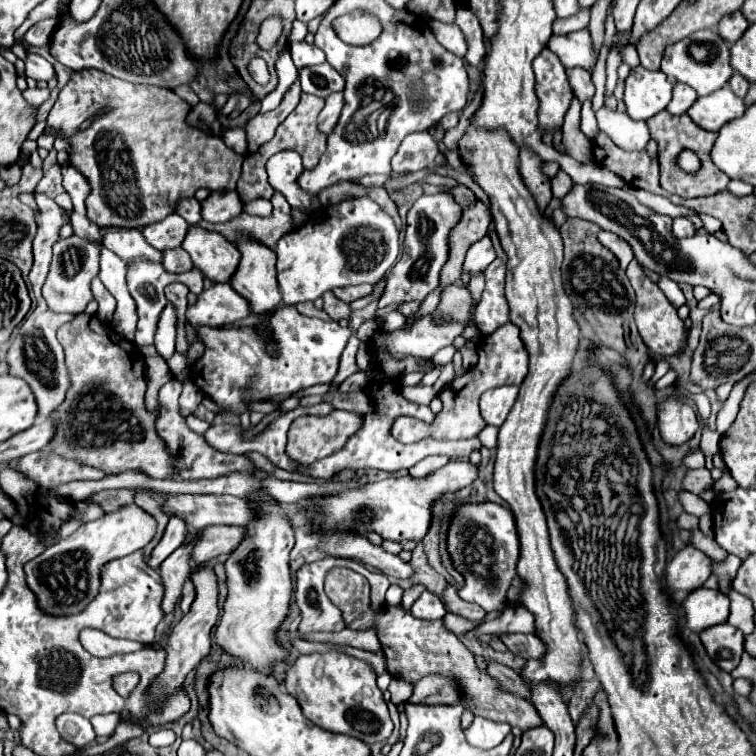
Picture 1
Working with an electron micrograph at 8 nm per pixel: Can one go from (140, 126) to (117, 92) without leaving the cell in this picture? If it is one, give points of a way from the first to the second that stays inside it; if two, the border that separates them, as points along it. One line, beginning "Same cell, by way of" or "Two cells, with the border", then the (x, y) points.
Same cell, by way of (140, 102)

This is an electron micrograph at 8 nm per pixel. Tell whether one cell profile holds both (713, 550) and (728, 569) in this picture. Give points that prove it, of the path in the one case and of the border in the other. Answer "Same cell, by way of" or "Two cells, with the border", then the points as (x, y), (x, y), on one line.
Two cells, with the border (713, 562), (723, 563), (727, 559), (728, 554)

